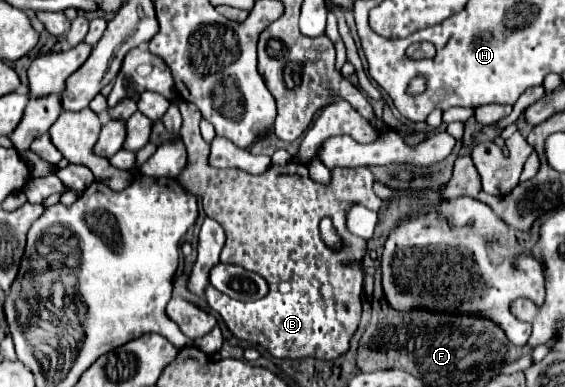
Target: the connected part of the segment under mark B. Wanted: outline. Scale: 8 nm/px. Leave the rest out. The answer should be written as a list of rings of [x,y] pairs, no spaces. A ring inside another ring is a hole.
[[[186,100],[178,102],[180,114],[184,118],[180,136],[188,150],[188,162],[186,170],[178,174],[178,182],[190,190],[190,194],[202,198],[204,212],[208,218],[216,220],[224,232],[226,232],[226,244],[222,248],[220,261],[225,264],[240,264],[246,270],[266,270],[266,280],[270,286],[270,292],[264,300],[258,300],[254,304],[242,304],[236,302],[222,292],[208,288],[206,300],[212,310],[222,312],[222,320],[228,326],[228,330],[244,342],[260,344],[266,348],[272,356],[284,356],[284,358],[318,358],[318,360],[334,360],[340,358],[350,350],[350,340],[356,334],[362,318],[362,272],[350,270],[344,266],[344,262],[356,254],[360,254],[358,246],[366,246],[366,242],[346,230],[346,222],[342,212],[350,204],[362,204],[366,208],[378,210],[382,206],[382,200],[374,194],[372,184],[372,172],[364,166],[360,168],[334,168],[332,170],[332,182],[330,184],[318,184],[310,178],[308,168],[300,162],[288,162],[284,166],[270,166],[264,174],[252,176],[242,170],[218,170],[208,166],[208,154],[210,144],[206,144],[200,136],[200,110]],[[326,212],[332,212],[336,234],[342,240],[340,250],[332,250],[326,246],[326,242],[320,236],[318,222],[326,216]]]

